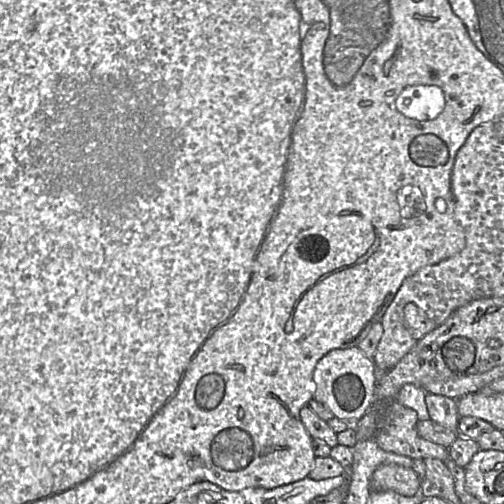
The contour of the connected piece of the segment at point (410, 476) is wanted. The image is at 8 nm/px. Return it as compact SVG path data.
M385 464L374 471L371 487L378 492L394 491L400 495L411 497L420 494L420 479L412 468Z

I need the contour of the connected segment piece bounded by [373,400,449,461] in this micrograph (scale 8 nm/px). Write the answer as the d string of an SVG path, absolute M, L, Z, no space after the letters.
M393 400L382 409L374 441L382 450L412 459L449 459L448 448L423 439L417 432L417 414Z

